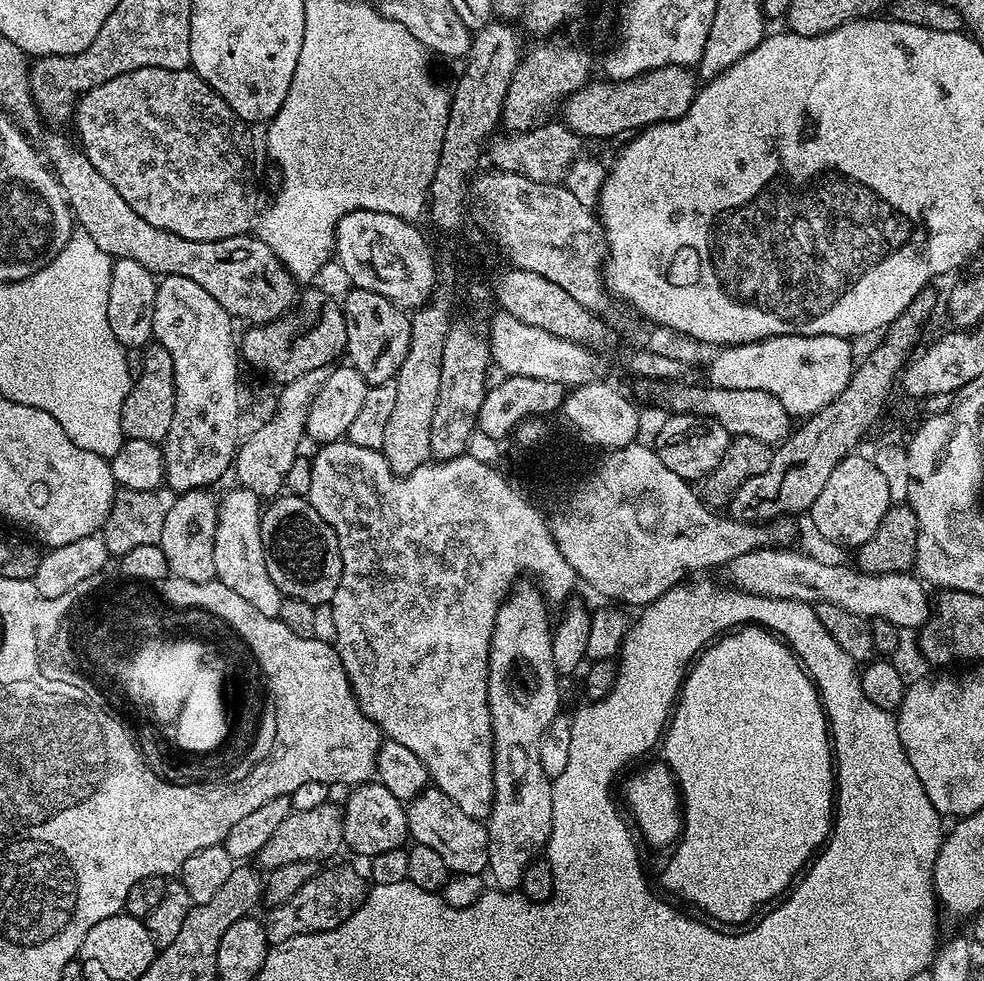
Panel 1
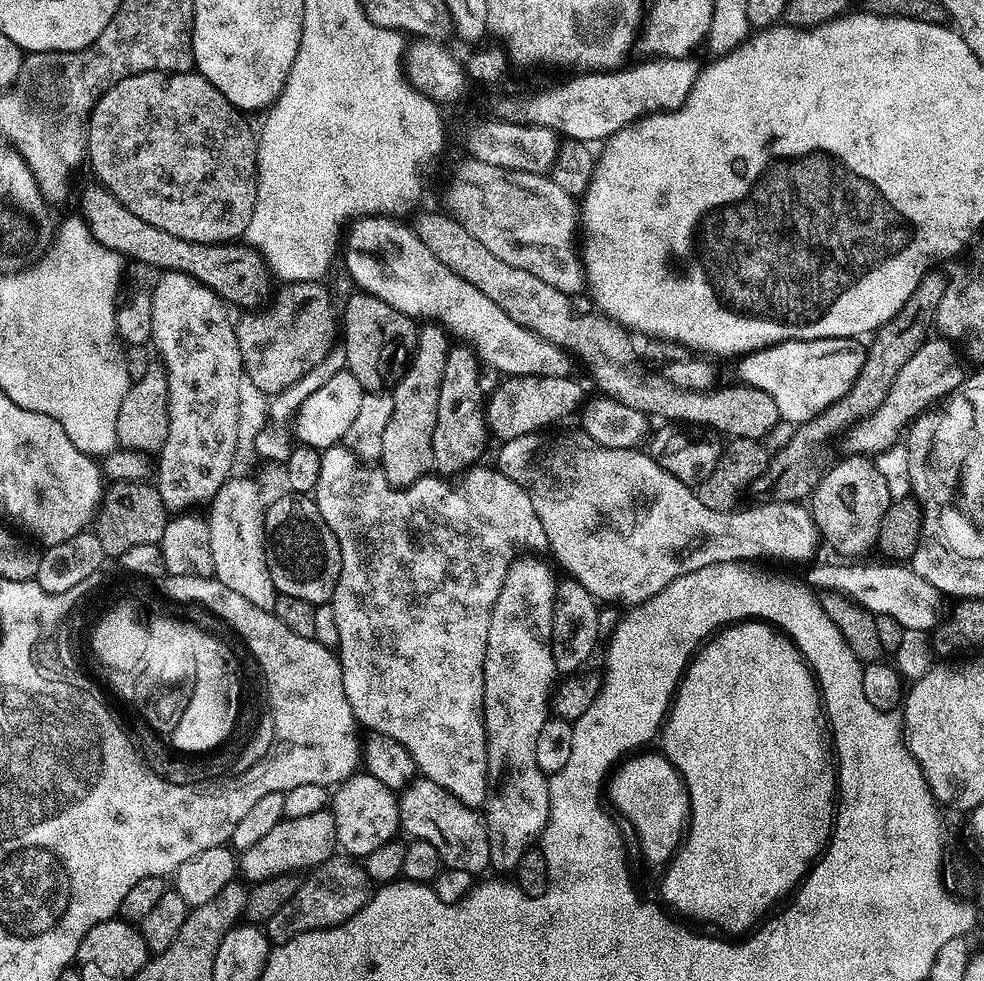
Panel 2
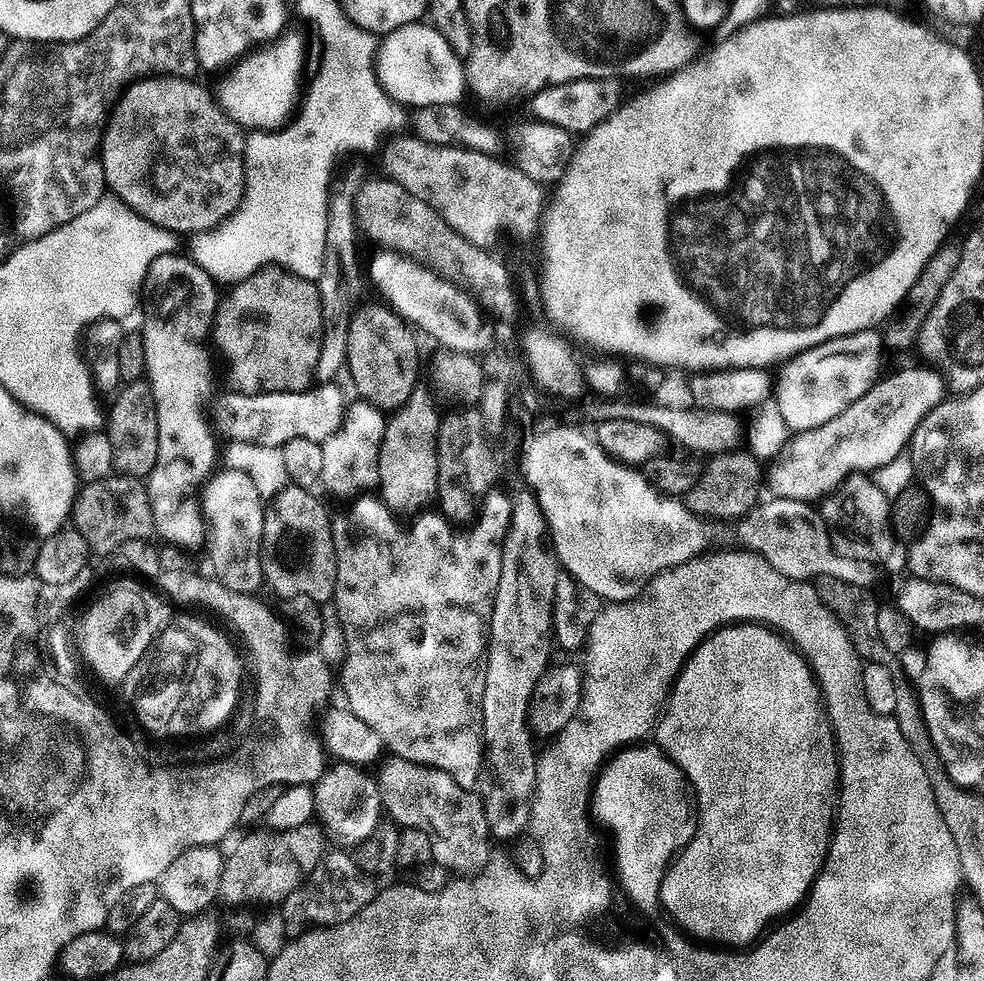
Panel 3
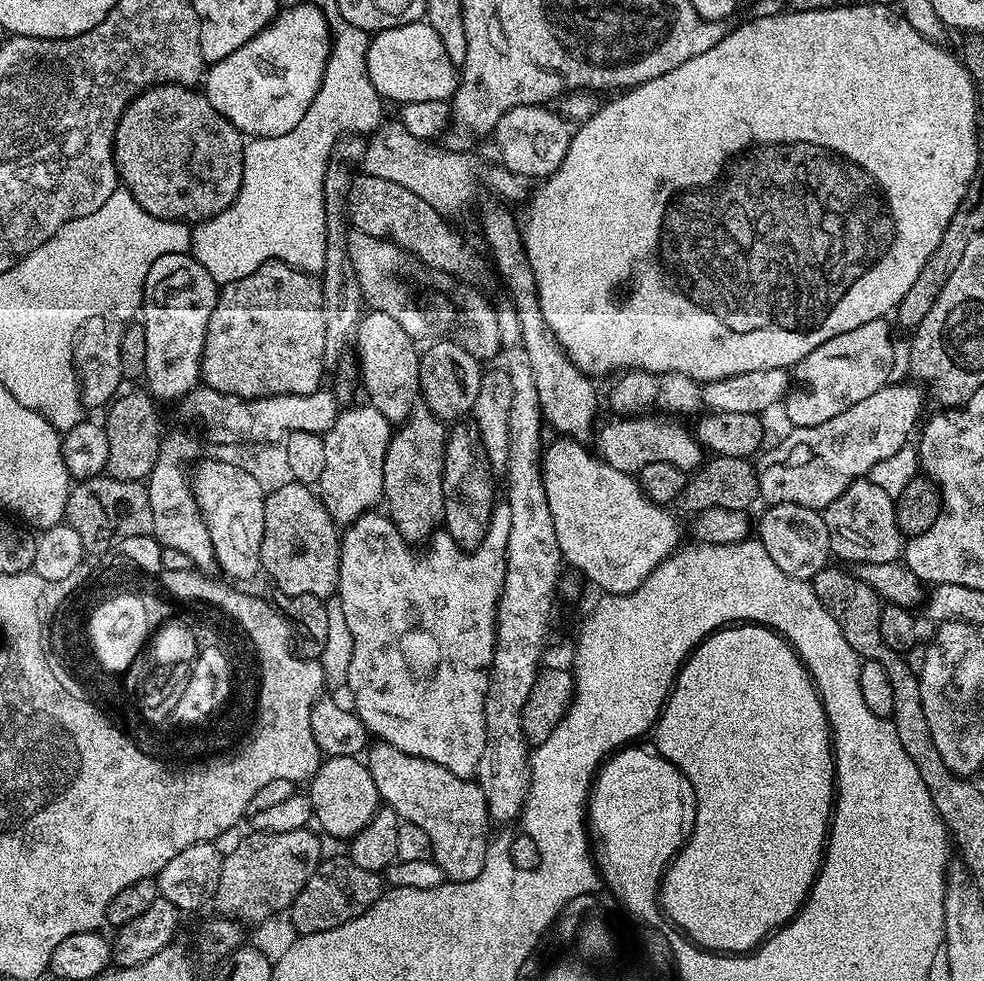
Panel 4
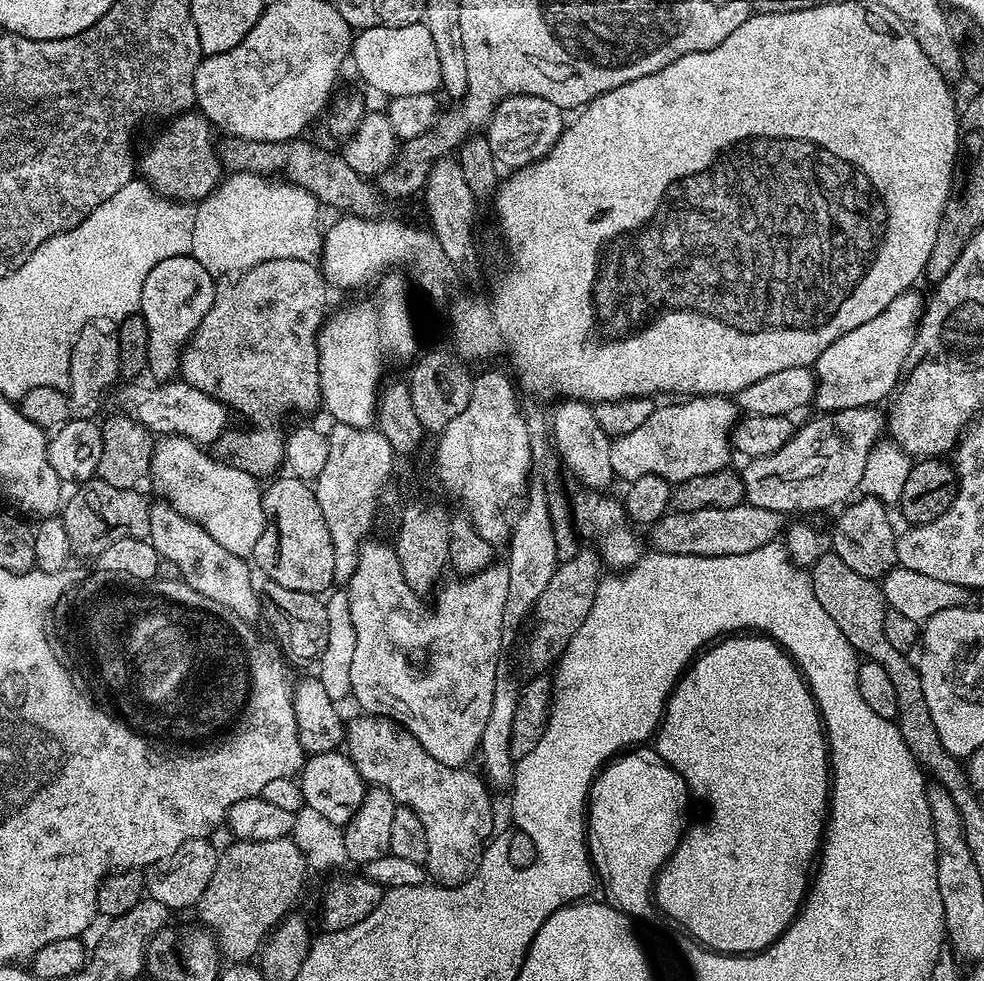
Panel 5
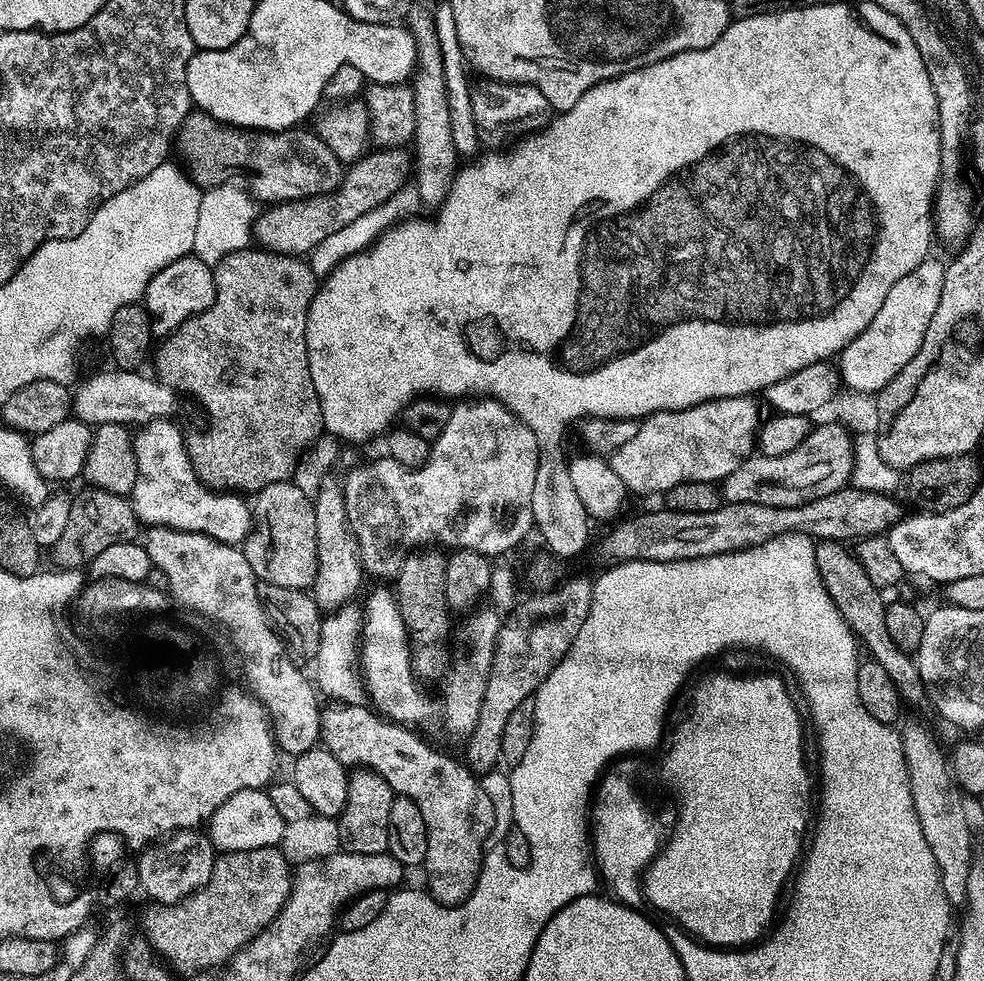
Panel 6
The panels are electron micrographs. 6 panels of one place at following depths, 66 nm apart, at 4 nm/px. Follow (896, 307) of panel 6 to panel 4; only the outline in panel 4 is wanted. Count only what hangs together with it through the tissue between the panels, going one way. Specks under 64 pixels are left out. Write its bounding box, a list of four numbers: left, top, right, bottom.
[782,319,896,428]

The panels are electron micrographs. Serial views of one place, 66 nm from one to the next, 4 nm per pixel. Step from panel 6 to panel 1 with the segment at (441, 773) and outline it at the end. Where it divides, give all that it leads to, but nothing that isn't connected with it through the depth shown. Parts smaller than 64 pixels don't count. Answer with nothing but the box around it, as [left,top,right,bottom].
[407,786,488,874]

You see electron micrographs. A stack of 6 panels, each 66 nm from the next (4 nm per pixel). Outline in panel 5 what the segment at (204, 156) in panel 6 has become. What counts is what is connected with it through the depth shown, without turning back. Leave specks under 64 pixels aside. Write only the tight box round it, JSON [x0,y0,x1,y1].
[218,136,381,218]

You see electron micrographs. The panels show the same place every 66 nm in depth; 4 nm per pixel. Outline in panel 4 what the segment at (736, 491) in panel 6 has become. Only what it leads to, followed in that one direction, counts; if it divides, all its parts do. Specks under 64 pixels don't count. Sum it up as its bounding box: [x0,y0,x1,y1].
[755,382,924,510]

